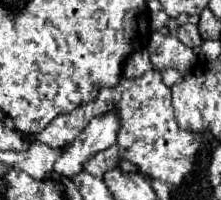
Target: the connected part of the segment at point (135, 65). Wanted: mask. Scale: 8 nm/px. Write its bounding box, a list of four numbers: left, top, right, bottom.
[122,50,152,78]

